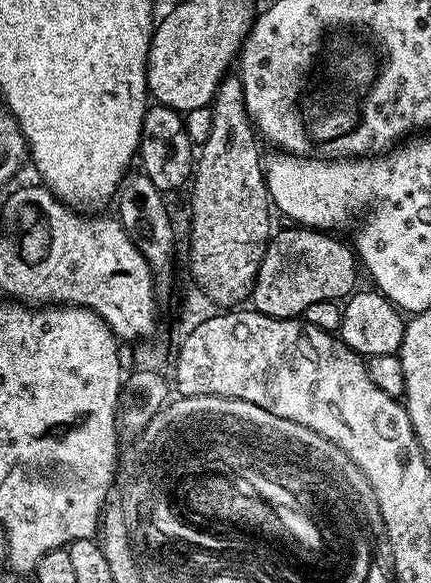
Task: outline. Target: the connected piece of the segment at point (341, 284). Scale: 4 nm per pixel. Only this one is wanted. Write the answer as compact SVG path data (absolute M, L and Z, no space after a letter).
M288 225L285 231L278 230L271 236L268 242L268 248L265 251L265 256L262 257L261 267L258 269L256 284L253 285L253 291L250 296L250 303L255 310L261 311L263 315L269 315L275 319L295 319L303 316L306 305L314 305L314 301L343 301L348 298L349 295L353 294L357 290L358 284L356 284L356 267L358 271L358 260L354 254L353 248L348 247L344 243L339 243L335 239L335 234L325 233L320 229L313 229L311 227L302 227L299 225Z

